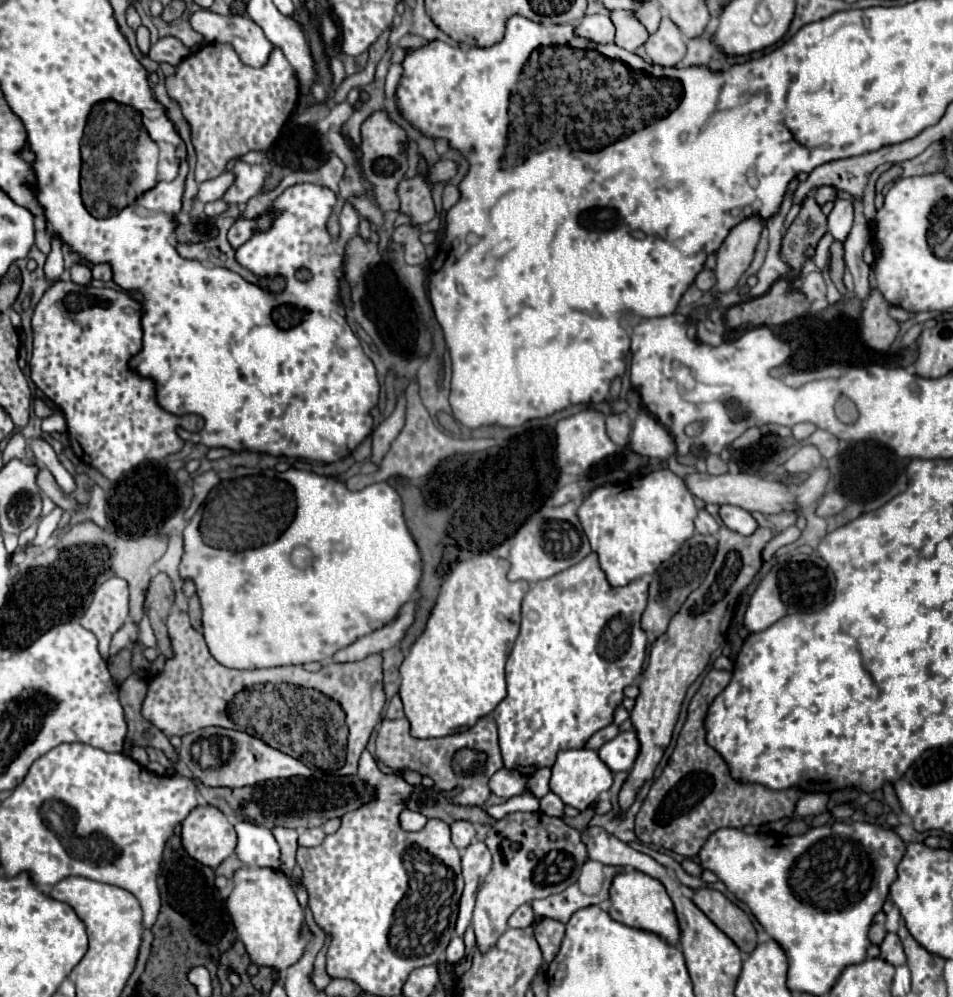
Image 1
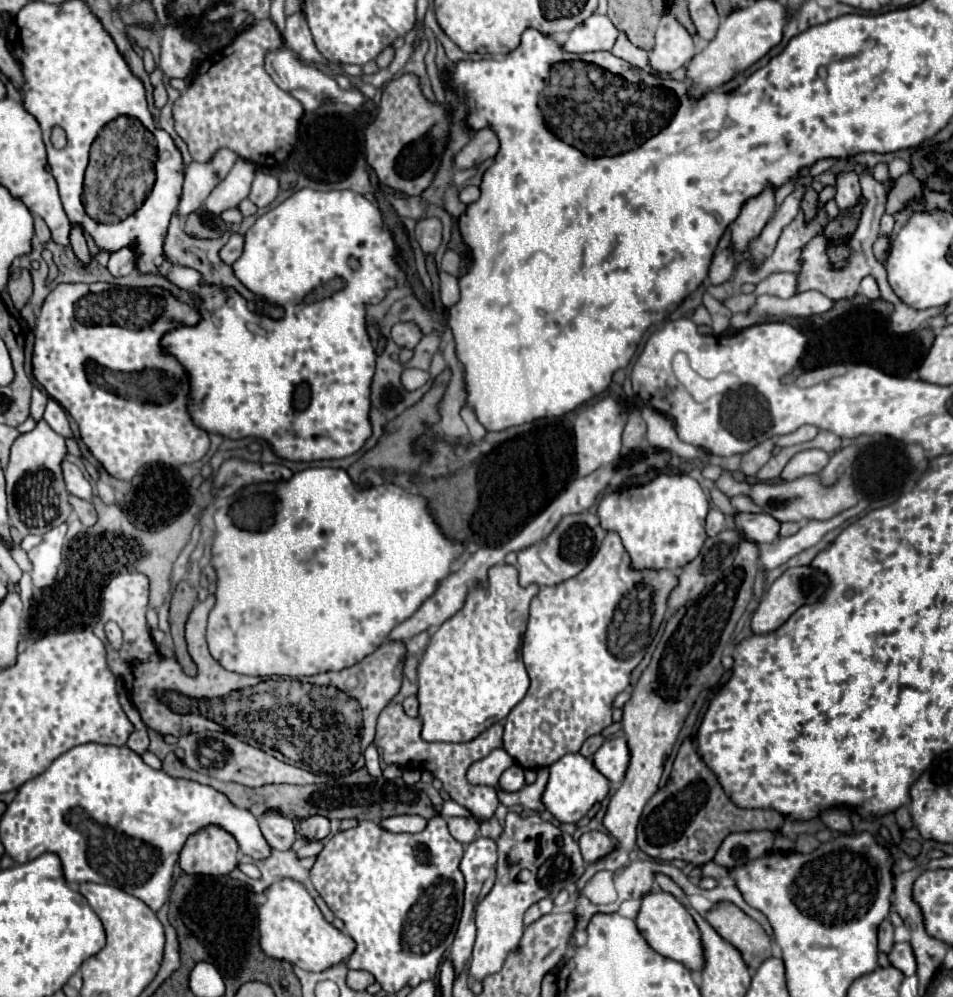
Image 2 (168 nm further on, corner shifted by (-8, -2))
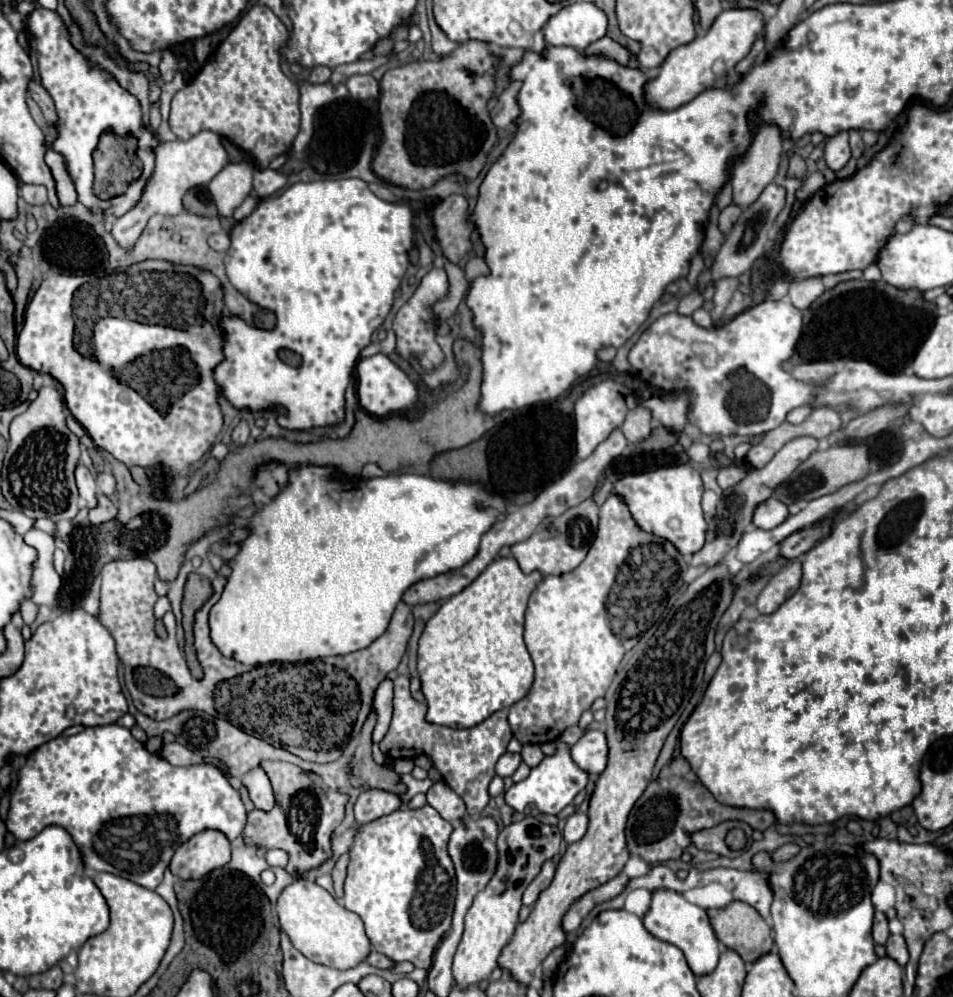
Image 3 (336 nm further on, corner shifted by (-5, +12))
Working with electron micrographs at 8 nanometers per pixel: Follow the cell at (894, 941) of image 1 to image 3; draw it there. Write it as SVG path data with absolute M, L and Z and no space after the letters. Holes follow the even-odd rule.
M889 936L885 948L887 948L887 956L891 956L893 960L897 960L901 966L907 964L909 950L907 950L907 944L905 944L903 936Z

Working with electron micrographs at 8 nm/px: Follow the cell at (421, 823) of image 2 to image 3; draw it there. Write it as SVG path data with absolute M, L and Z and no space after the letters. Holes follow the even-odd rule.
M371 788L363 790L353 806L355 810L355 820L357 822L373 822L381 816L387 816L391 812L401 810L403 800L391 792L375 792Z

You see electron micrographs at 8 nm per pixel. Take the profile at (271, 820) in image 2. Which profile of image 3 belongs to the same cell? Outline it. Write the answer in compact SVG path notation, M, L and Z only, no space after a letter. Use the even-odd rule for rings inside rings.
M257 768L255 772L247 772L245 778L243 778L243 784L247 786L251 802L255 804L255 808L269 812L275 806L271 780L269 780L269 776L261 768Z

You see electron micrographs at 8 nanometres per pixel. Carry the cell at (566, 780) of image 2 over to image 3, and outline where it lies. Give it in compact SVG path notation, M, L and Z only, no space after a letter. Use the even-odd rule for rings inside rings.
M555 742L555 754L551 756L545 756L543 762L531 770L531 774L513 784L507 792L505 792L505 802L517 810L517 812L523 812L529 804L535 804L539 812L545 812L545 814L559 814L563 808L567 808L573 798L587 786L589 782L589 774L585 770L581 770L573 758L571 758L571 748L565 744L565 742Z

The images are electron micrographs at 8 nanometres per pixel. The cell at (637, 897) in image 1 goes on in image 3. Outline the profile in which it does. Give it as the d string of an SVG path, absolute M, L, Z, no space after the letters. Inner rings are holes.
M655 890L653 898L651 898L651 906L649 906L647 914L643 916L643 926L655 938L677 946L685 954L687 964L695 976L701 976L701 974L715 970L715 964L719 960L721 950L719 950L719 940L717 940L717 936L709 924L707 912L703 908L687 902L679 892Z

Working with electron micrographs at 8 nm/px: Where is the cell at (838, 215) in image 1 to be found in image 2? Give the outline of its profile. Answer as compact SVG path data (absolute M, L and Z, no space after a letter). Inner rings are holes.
M844 170L836 174L836 196L838 208L850 208L860 200L860 182L854 170Z

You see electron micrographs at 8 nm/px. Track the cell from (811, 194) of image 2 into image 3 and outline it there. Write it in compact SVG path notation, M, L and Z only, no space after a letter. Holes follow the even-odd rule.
M793 156L789 160L789 176L795 176L799 180L805 180L807 176L807 168L805 168L805 160L801 156Z

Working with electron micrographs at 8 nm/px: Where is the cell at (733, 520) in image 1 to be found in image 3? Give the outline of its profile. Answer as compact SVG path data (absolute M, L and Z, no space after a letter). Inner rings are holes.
M769 498L769 500L765 500L763 504L759 504L759 506L755 508L753 524L755 524L757 528L771 530L771 528L779 526L787 516L789 516L787 506L785 506L783 502L779 502L777 498Z

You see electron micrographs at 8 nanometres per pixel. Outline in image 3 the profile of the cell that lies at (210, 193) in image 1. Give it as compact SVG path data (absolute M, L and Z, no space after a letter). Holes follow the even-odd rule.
M229 162L211 182L209 192L221 216L231 216L233 210L249 196L253 166L245 162Z

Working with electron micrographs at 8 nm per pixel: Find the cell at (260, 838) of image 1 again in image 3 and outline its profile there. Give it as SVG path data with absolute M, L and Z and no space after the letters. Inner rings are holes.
M119 724L85 728L73 736L57 736L29 754L25 766L19 770L19 780L11 794L5 820L7 830L17 840L31 840L47 826L61 826L77 844L85 868L111 872L149 890L155 890L161 884L173 852L193 834L205 828L215 828L229 840L235 840L243 834L245 822L247 810L241 796L221 770L209 764L185 768L171 766L165 758L151 754Z

